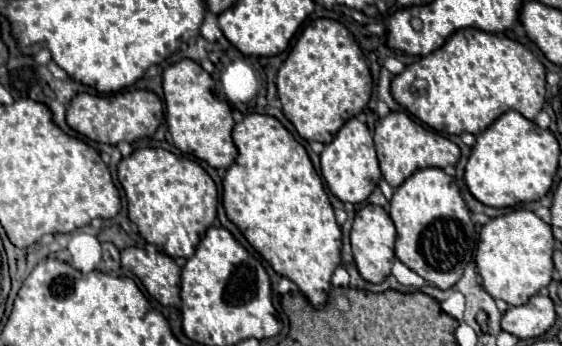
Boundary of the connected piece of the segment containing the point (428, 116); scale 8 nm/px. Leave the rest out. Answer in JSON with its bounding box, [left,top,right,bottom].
[392,28,546,134]

